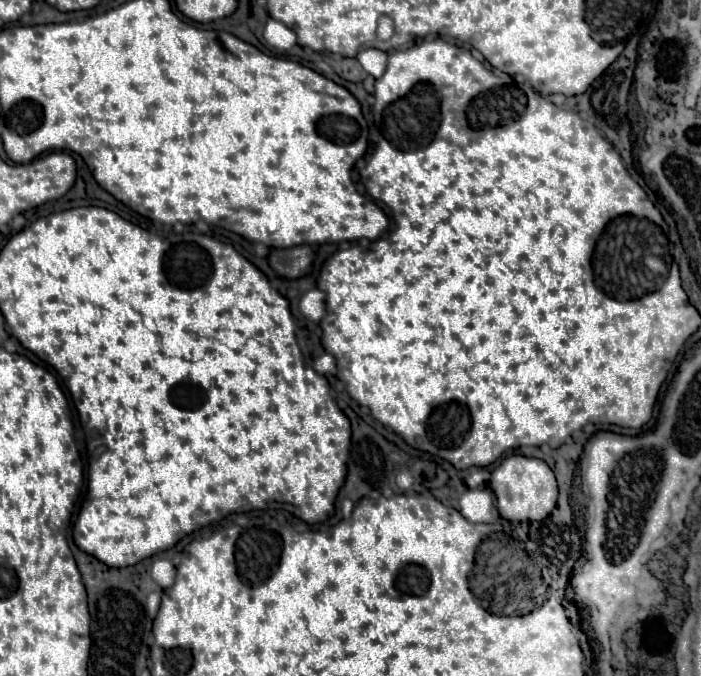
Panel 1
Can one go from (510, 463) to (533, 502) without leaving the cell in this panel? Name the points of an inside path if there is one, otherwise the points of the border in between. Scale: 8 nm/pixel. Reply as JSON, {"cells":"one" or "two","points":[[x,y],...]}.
{"cells":"one","points":[[519,484],[533,501]]}

